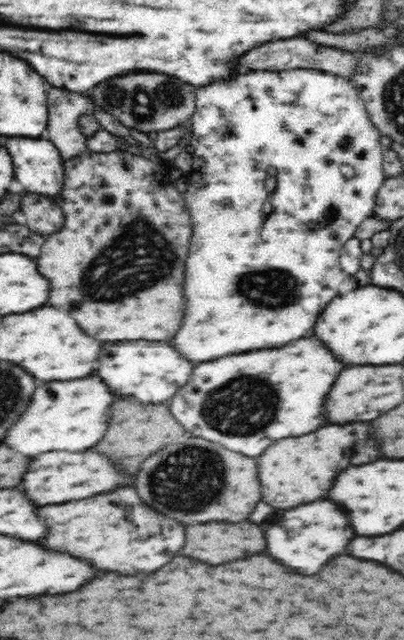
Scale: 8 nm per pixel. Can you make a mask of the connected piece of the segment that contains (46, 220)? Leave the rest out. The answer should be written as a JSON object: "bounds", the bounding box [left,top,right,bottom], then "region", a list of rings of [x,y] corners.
{"bounds":[21,193,63,236],"region":[[[27,193],[21,197],[21,211],[27,217],[27,227],[35,233],[47,236],[63,227],[63,210],[51,196]]]}

